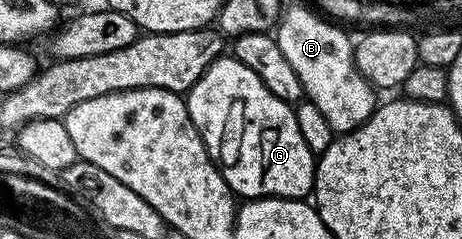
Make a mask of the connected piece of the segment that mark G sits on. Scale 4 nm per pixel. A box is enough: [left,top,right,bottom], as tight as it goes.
[186,55,317,199]

